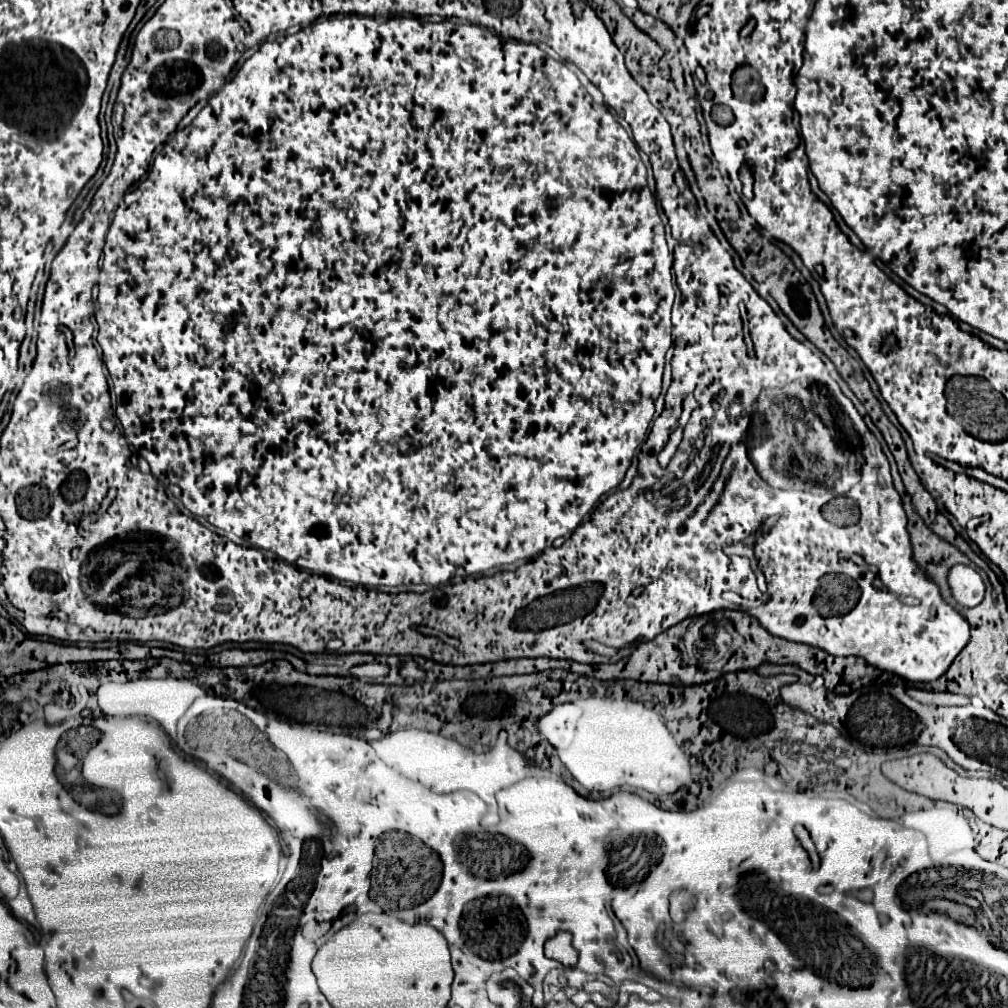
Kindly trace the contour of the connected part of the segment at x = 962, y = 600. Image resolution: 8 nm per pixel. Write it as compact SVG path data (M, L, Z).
M953 565L949 569L949 587L953 599L963 607L975 607L983 601L985 585L975 569L969 565Z

